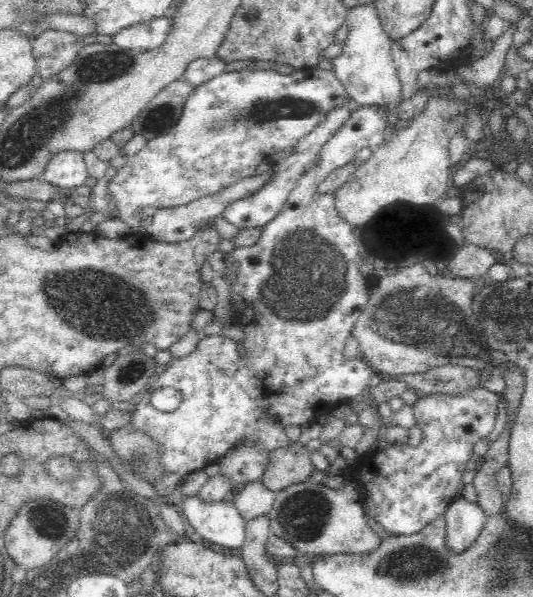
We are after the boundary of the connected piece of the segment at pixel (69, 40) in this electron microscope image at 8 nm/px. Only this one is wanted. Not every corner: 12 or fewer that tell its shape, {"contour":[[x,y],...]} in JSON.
{"contour":[[47,29],[31,37],[43,80],[65,69],[85,45],[78,35]]}

